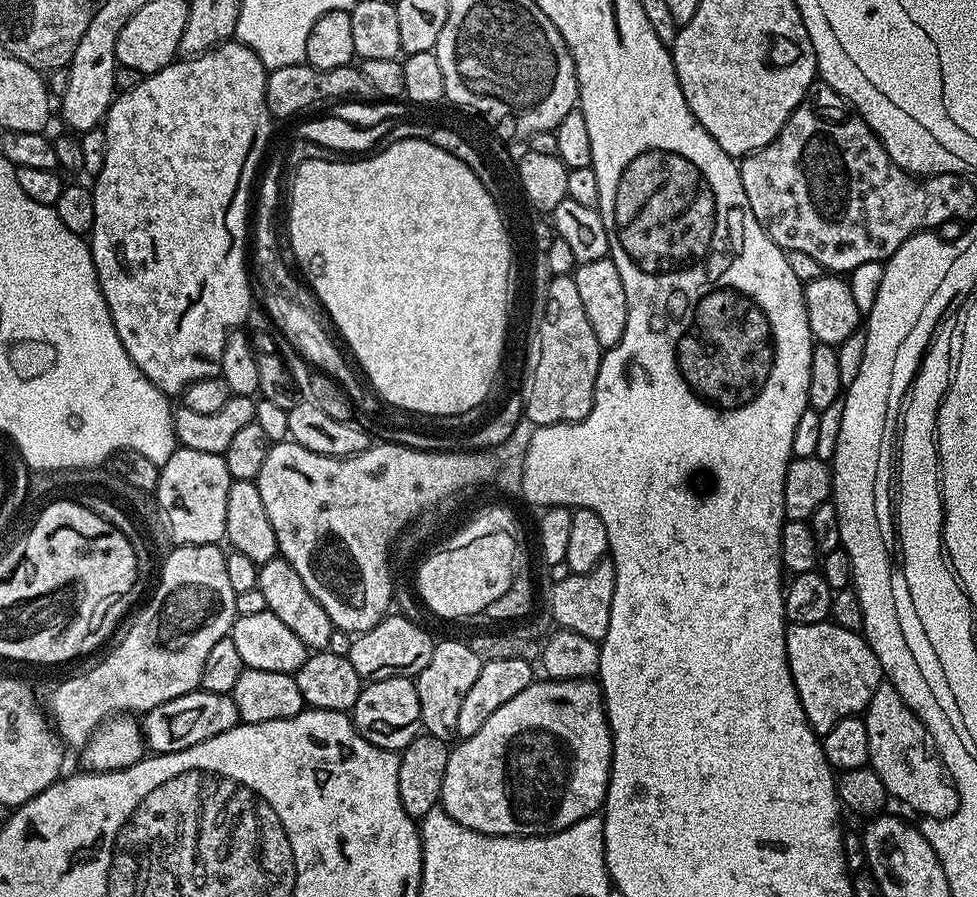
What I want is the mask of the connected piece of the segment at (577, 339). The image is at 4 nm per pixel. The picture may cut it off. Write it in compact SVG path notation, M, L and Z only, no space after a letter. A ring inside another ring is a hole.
M552 276L546 285L546 305L548 316L544 317L544 336L540 337L540 360L536 360L536 372L533 378L523 381L524 416L529 425L541 424L575 424L584 420L592 409L596 375L600 369L602 349L598 338L594 338L594 330L590 330L590 322L586 319L586 310L582 310L582 298L578 294L578 286L572 276Z

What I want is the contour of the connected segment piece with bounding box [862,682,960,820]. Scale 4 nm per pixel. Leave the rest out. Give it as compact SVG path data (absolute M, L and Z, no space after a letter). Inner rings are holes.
M881 682L878 690L874 690L874 698L870 698L868 707L864 709L862 719L870 741L868 764L876 771L878 778L882 778L882 786L888 792L889 797L893 801L901 800L906 807L920 812L921 817L929 816L935 820L945 820L953 816L960 805L956 783L952 781L952 776L942 762L936 744L932 741L932 736L926 730L926 726L912 713L910 706L906 706L902 694L898 694L894 685Z

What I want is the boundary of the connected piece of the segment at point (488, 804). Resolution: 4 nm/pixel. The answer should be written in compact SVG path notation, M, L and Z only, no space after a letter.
M537 679L506 706L498 706L478 734L463 737L455 747L448 754L439 807L470 830L491 836L548 836L603 809L612 773L612 731L595 679Z

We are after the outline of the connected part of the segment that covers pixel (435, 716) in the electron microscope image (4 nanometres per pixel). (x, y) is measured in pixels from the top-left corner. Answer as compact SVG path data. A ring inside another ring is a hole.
M463 639L440 640L432 645L430 662L415 676L416 689L418 690L418 706L422 706L422 718L420 723L423 731L429 736L445 742L457 739L458 713L462 707L462 701L470 686L474 686L478 678L478 670L482 670L484 661Z

